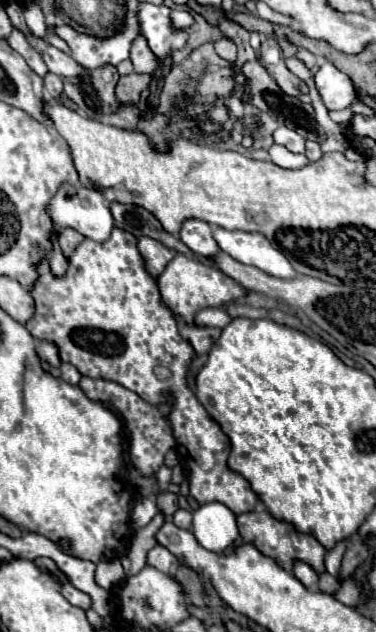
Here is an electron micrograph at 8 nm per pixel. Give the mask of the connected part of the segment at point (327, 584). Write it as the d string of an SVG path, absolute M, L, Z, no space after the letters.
M329 573L319 575L319 591L321 593L333 593L337 587L339 587L339 583L333 575L329 575Z

